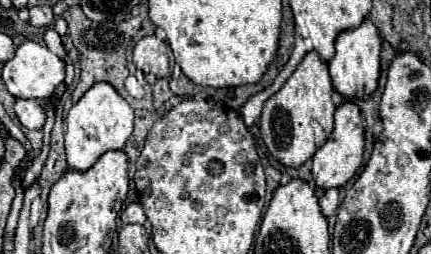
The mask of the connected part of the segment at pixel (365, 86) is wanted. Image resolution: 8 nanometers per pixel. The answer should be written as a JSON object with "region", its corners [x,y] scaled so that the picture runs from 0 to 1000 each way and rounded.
{"region":[[[847,75],[838,106],[796,122],[782,146],[777,193],[782,193],[777,224],[763,240],[763,287],[768,287],[777,358],[796,374],[800,390],[856,390],[861,366],[875,350],[879,295],[884,295],[879,287],[884,280],[884,232],[879,232],[884,146],[875,106],[856,75]]]}

